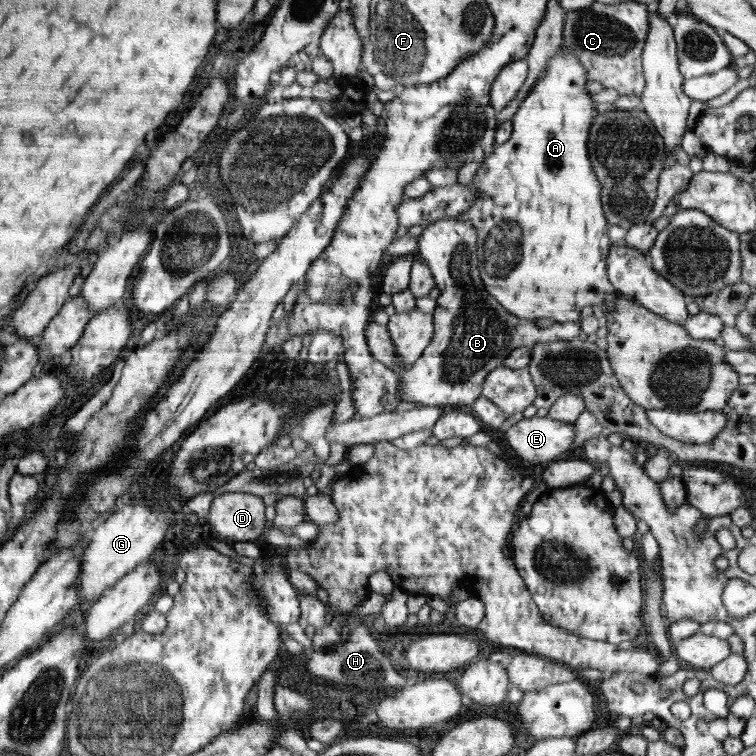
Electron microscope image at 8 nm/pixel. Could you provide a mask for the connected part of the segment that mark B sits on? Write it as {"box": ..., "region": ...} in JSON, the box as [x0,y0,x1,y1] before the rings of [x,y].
{"box":[401,217,582,409],"region":[[[446,217],[439,221],[432,221],[417,238],[417,252],[426,263],[436,287],[440,289],[440,295],[436,299],[436,307],[433,314],[434,334],[430,344],[424,350],[424,354],[401,376],[401,402],[419,404],[423,407],[439,407],[440,409],[458,408],[459,406],[471,406],[482,396],[483,382],[487,374],[495,368],[502,366],[504,359],[512,350],[520,347],[532,348],[536,343],[548,343],[554,340],[570,340],[578,337],[582,328],[580,321],[554,323],[550,328],[537,327],[534,321],[518,318],[510,314],[500,302],[494,298],[485,288],[485,284],[478,270],[477,250],[479,249],[479,237],[476,234],[476,226],[472,225],[464,217]]]}

